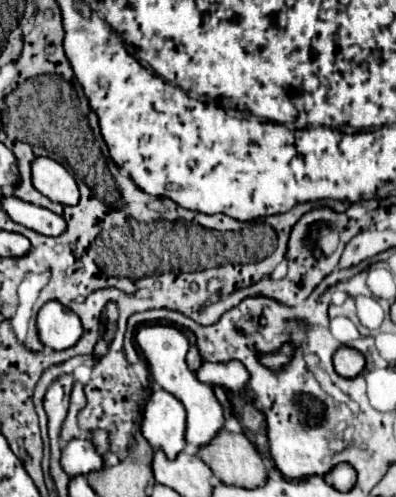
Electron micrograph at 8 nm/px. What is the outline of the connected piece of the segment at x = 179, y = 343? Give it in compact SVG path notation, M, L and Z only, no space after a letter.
M154 323L154 325L139 326L135 333L135 341L148 361L152 379L164 391L172 393L174 397L178 397L178 401L182 401L182 405L186 409L186 441L188 441L183 451L188 455L197 455L199 450L197 447L206 445L222 429L224 415L222 415L222 405L218 403L218 399L212 393L212 387L198 381L196 375L186 365L186 353L190 347L188 337L184 335L182 329L178 329L174 325Z

